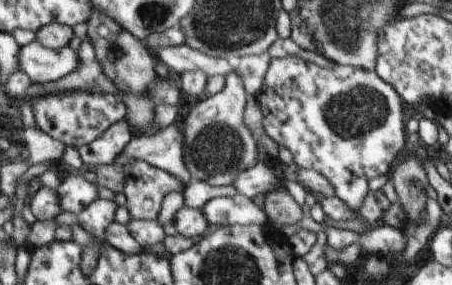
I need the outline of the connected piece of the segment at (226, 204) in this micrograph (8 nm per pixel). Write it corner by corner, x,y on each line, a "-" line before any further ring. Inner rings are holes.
244,195
216,197
209,199
202,208
209,225
264,225
268,223
267,214
254,204
252,198

